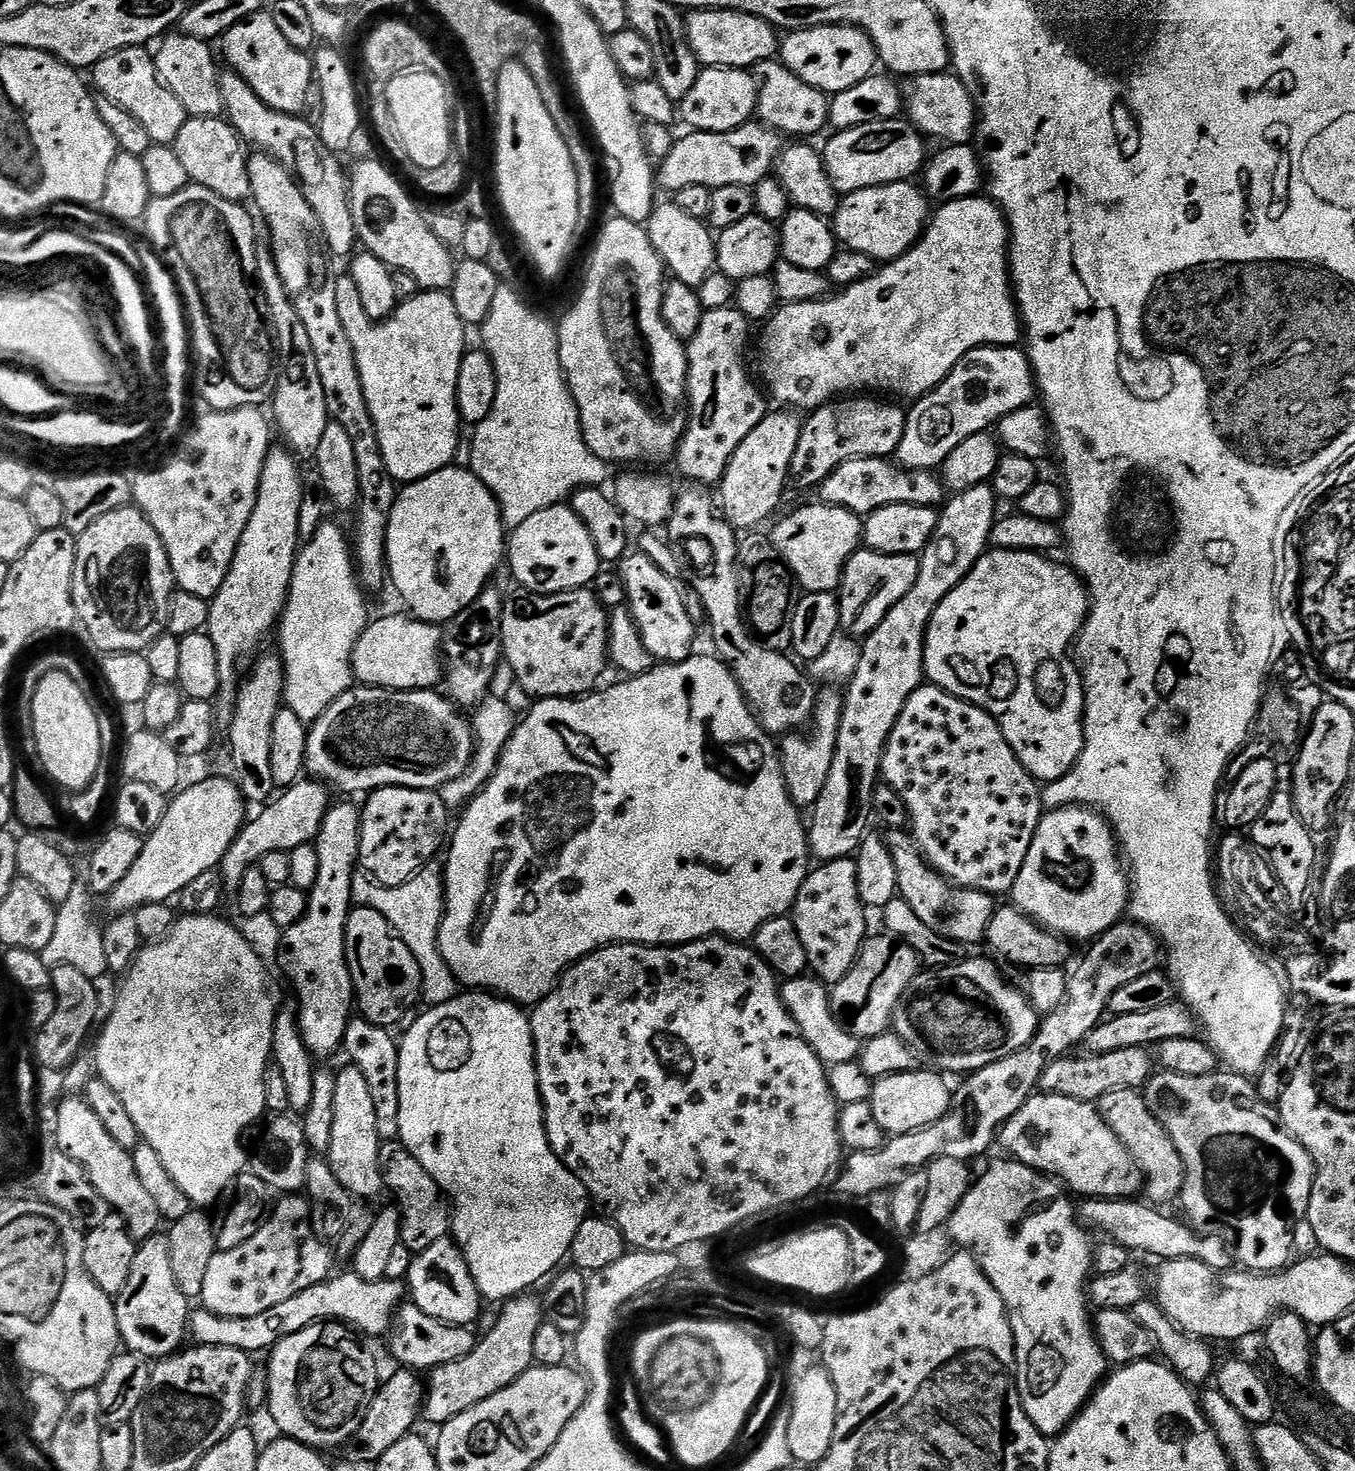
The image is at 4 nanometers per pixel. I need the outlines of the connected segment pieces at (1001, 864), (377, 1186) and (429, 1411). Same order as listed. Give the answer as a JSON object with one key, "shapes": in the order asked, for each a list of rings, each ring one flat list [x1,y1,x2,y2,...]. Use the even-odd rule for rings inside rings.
{"shapes":[[[931,682,921,684,906,702,894,730,890,730,890,738,884,747,884,756,880,760,880,770,883,783,890,785,895,792,899,792,908,808,910,832,916,842,916,847,924,855,931,867,935,868,941,876,955,882,962,888,973,888,979,892,986,892,993,898,1011,893,1014,882,1018,878,1018,870,1022,870,1022,862,1026,862,1026,850,1030,850,1030,842,1040,825,1042,815,1042,788,1034,777,1022,766,1022,762,1014,754,1010,742,1002,734,996,719,977,704,969,704,957,696,951,696,945,688,937,688]],[[353,1066,339,1069,334,1082,334,1130,326,1137,326,1159,334,1170,334,1178,338,1178,348,1193,361,1201,385,1191,380,1173,381,1143,374,1103,365,1075]],[[521,1294,509,1299,503,1305,496,1325,488,1333,481,1335,476,1341,473,1352,458,1361,431,1369,426,1380,426,1395,424,1397,423,1415,435,1426,443,1426,458,1414,478,1406,478,1402,486,1402,498,1390,510,1386,525,1372,533,1367,534,1336,538,1334,542,1317,541,1301,535,1300,532,1294],[505,1307,505,1308,504,1308]]]}

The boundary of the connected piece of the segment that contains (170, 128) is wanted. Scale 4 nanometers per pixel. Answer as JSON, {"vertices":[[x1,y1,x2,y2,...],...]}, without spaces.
{"vertices":[[147,47,120,48,102,58,90,70,90,80,94,88,96,83,95,91,99,95,110,98,110,102,122,106,122,110,134,114,146,126,153,144,175,145,178,130,188,121,188,111,160,80,153,53]]}

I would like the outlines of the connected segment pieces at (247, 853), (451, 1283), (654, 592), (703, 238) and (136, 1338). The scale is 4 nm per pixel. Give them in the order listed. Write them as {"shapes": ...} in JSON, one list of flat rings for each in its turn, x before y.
{"shapes":[[[301,778,283,789,267,806,259,809,260,816,247,821,222,858,219,871,225,889,234,894,240,889,244,871,259,865,261,858,275,852,292,852,303,844,312,844,320,833,322,822,330,807,329,789,315,778]],[[445,1238,434,1242,434,1246,430,1246,413,1259,406,1277,406,1288,410,1293,411,1303,416,1304,417,1307,432,1318,440,1319,442,1323,446,1324,474,1325,476,1315,480,1312,480,1304,482,1305,480,1291,476,1289,476,1279,470,1274,468,1263,466,1262,464,1253,460,1251,459,1244,452,1238]],[[638,550,625,555,618,568,624,592,628,595,627,607,636,620,646,650,650,650,652,657,660,662,677,664,687,660,694,652,692,643,696,640,696,628,692,625,692,616,679,586,671,580,673,577]],[[675,202,657,203,652,209,652,217,647,220,648,237,664,260,664,267,675,279,697,289,717,267,716,240,709,225,698,218,690,218]],[[167,1235,151,1236,137,1247,130,1278,114,1303,120,1338,129,1353,159,1362,185,1347,184,1336,186,1340,190,1332,190,1300,182,1294,174,1276]]]}

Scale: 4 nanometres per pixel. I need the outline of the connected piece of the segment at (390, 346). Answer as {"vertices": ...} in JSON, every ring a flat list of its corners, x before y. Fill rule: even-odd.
{"vertices":[[350,274,337,275,336,284,335,301,339,319,354,348,362,390,365,391,366,402,377,428,382,458,386,458,386,470,390,470,392,477,401,485,405,485,449,467,455,461,452,459,456,456,456,443,460,440,460,428,462,429,460,412,456,409,456,387,458,366,462,366,466,351,466,325,462,318,458,318,458,310,454,310,451,295,444,290,421,291,421,296,416,296,405,304,403,301,387,320,377,323,368,317,366,310,362,310,362,298,358,295,354,278]]}

